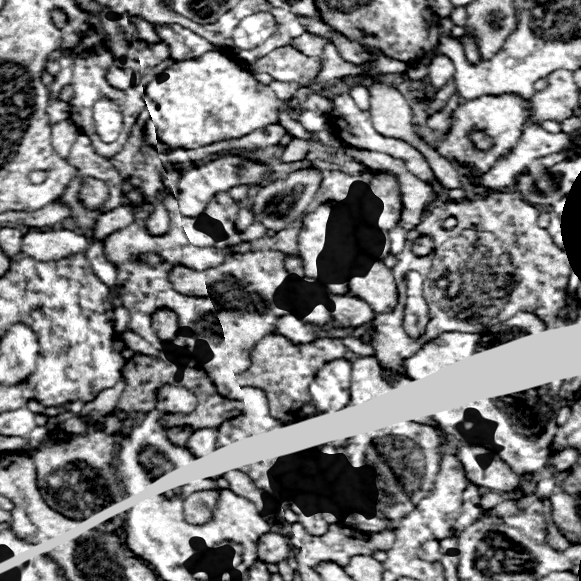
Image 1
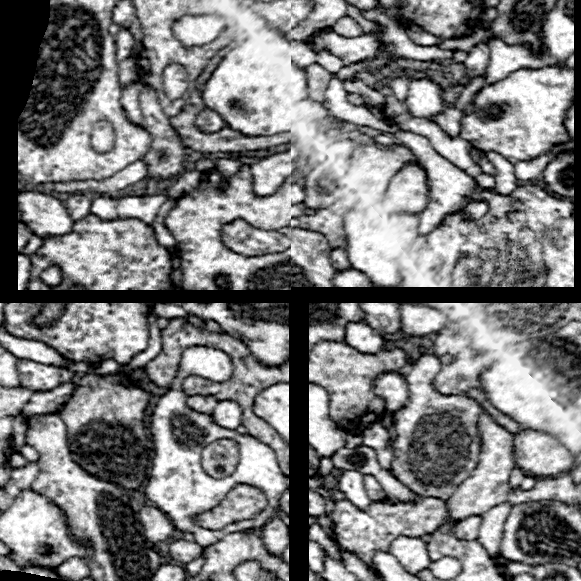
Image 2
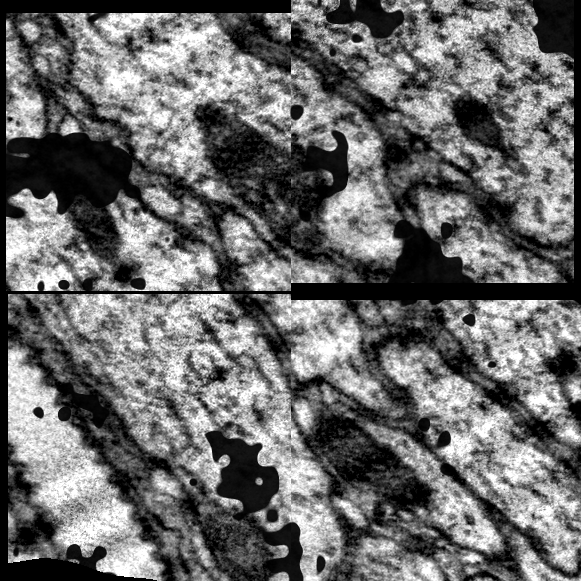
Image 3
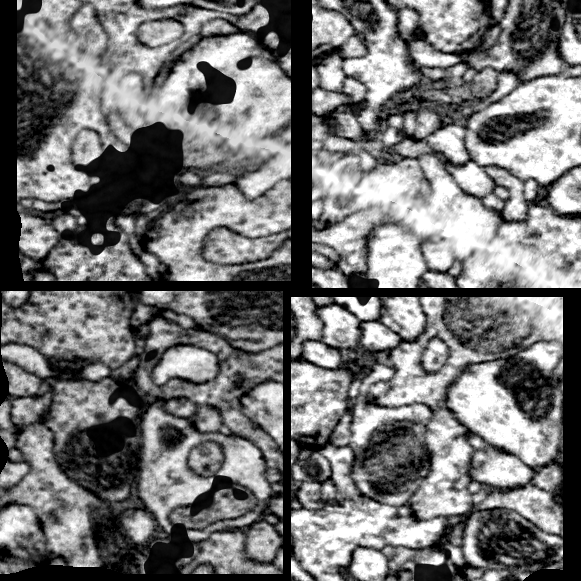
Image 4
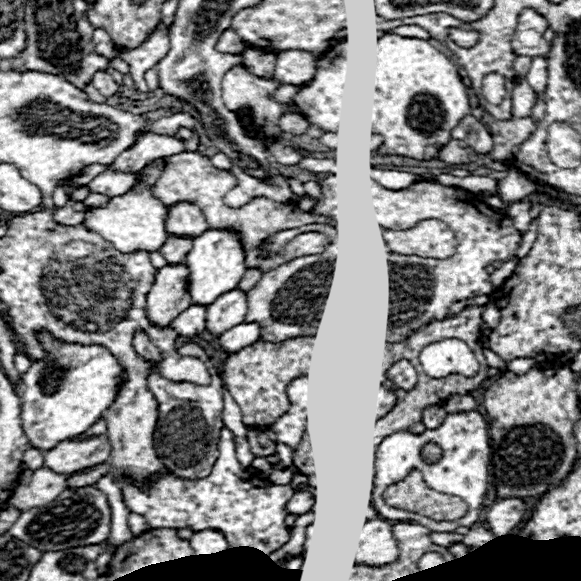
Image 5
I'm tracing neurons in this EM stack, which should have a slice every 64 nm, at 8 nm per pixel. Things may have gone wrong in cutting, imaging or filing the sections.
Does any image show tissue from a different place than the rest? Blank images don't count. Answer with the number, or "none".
3

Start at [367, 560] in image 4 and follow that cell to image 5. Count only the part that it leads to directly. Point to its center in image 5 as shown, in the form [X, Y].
[210, 546]

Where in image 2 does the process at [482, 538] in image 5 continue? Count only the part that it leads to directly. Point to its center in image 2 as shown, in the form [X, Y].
[181, 550]

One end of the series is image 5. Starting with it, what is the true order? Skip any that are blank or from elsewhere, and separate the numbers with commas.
5, 4, 2, 1

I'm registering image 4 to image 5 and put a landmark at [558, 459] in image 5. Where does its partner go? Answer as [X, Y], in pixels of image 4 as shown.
[74, 467]

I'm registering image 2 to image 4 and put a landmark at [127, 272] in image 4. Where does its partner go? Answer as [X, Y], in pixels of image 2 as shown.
[142, 259]

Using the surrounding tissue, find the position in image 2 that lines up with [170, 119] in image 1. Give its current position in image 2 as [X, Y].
[245, 104]

